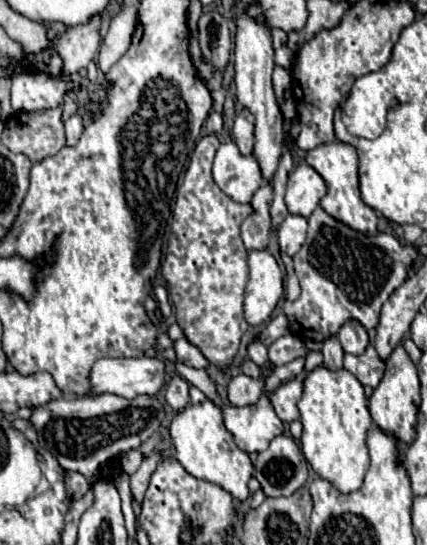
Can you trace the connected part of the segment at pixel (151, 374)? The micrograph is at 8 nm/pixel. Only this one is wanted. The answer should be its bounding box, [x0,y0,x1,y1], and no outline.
[91,357,165,399]

